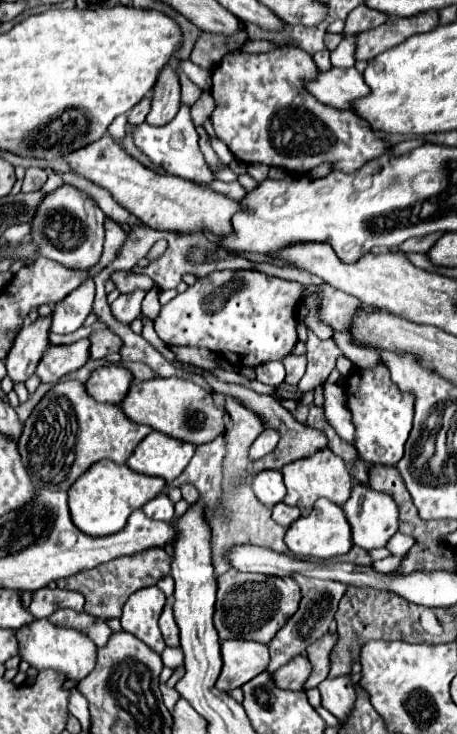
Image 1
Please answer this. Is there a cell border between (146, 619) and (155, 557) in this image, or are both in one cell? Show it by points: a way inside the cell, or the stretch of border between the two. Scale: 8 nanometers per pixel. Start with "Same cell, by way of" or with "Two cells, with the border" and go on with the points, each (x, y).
Two cells, with the border (120, 618), (124, 604), (135, 591), (143, 587), (156, 586)

